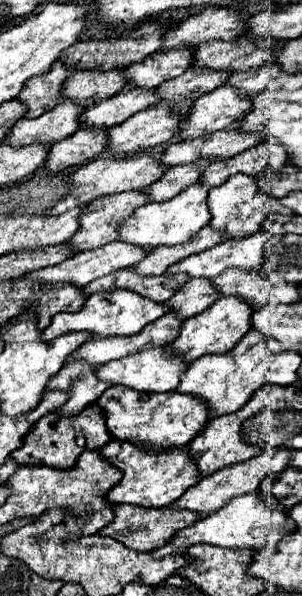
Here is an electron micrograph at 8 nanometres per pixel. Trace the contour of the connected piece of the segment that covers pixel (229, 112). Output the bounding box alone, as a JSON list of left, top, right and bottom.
[182,85,252,139]

